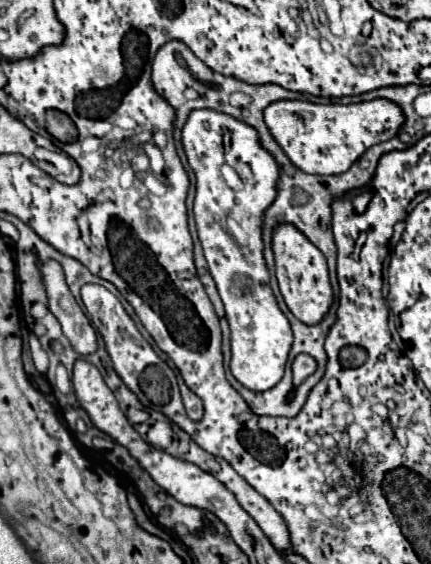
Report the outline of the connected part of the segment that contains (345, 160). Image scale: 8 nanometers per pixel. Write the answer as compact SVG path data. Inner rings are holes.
M277 100L263 110L263 120L287 158L307 174L343 174L371 146L393 138L403 122L403 110L391 100L359 104L313 104L303 100Z

